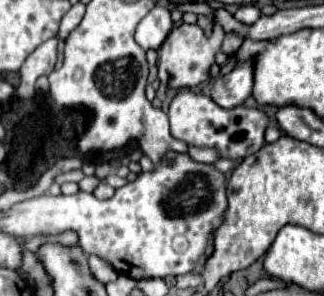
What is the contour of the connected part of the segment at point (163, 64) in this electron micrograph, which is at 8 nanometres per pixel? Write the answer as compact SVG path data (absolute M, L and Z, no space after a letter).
M181 23L177 27L171 29L171 33L167 35L165 43L159 47L159 59L157 59L157 69L159 69L159 79L161 83L169 85L169 87L175 87L175 89L189 89L189 87L195 87L203 81L209 79L209 69L215 61L215 55L217 51L221 49L221 41L225 37L225 31L215 25L213 27L213 35L211 37L205 37L205 33L201 31L201 27L197 25L187 25L187 23Z

